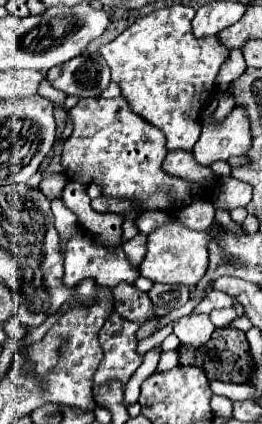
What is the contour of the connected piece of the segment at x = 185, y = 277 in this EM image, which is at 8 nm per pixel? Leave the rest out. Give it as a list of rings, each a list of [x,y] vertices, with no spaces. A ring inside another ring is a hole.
[[[215,222],[211,230],[197,232],[189,230],[181,224],[169,224],[153,234],[149,234],[149,244],[147,244],[147,254],[145,260],[141,262],[141,276],[159,282],[159,284],[185,284],[185,286],[197,286],[201,278],[207,272],[209,266],[209,242],[217,240],[221,226]]]

